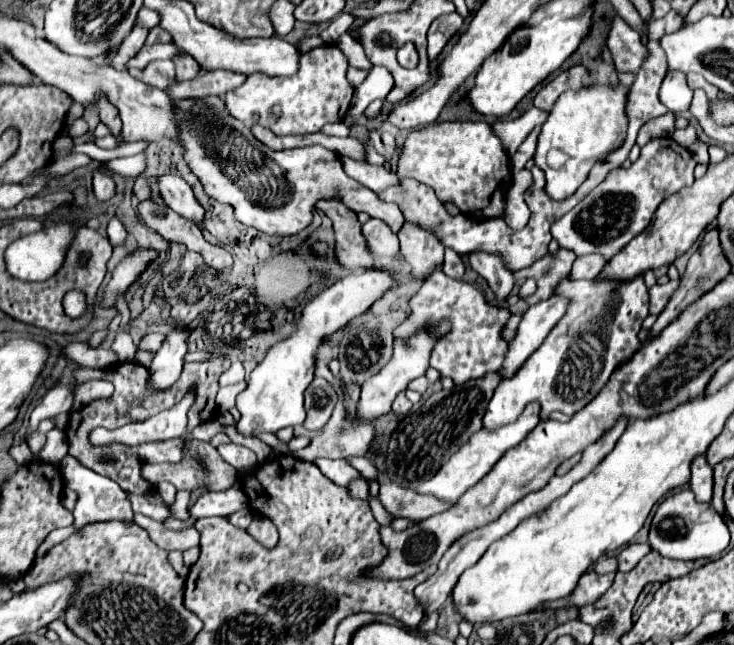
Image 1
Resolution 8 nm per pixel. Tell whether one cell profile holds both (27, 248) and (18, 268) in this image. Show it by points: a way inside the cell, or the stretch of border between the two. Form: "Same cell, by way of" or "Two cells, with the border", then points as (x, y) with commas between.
Same cell, by way of (15, 266)

